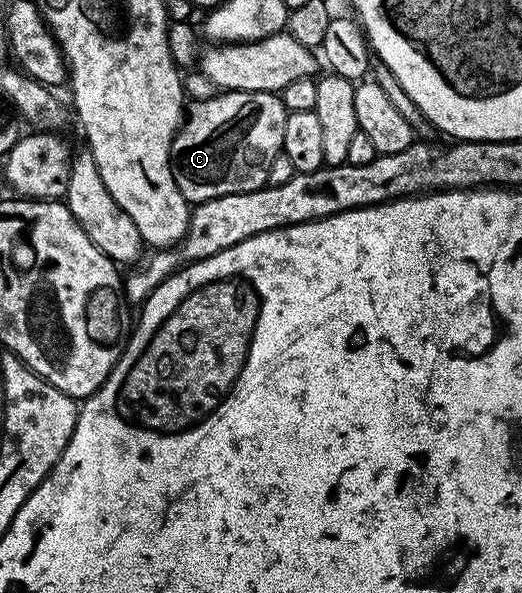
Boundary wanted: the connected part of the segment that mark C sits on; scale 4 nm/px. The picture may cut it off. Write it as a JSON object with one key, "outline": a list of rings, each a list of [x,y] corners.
{"outline":[[[226,90],[216,92],[213,98],[204,98],[193,106],[191,103],[168,150],[168,166],[182,196],[189,204],[195,204],[218,196],[263,188],[268,181],[270,164],[274,164],[284,149],[287,119],[283,100],[279,93],[271,90]]]}

